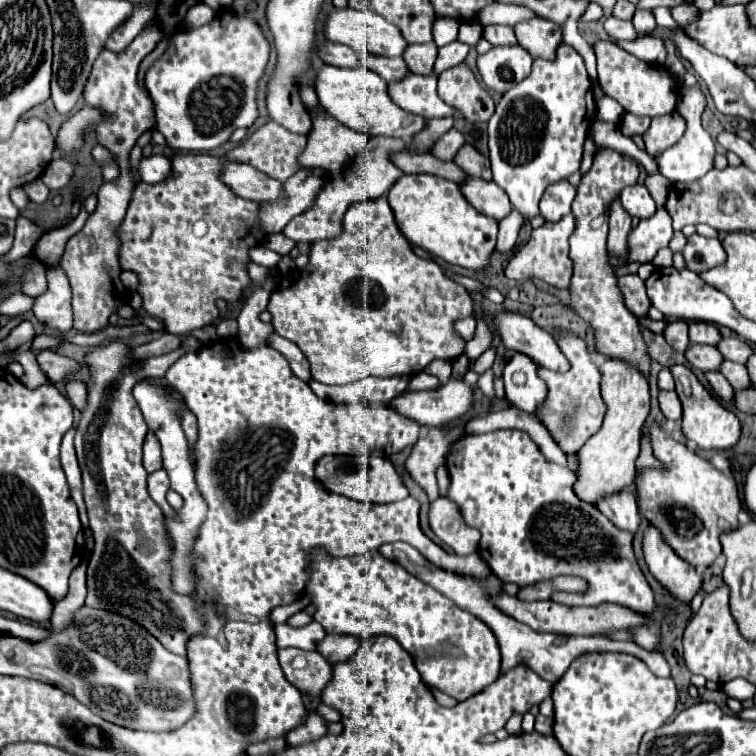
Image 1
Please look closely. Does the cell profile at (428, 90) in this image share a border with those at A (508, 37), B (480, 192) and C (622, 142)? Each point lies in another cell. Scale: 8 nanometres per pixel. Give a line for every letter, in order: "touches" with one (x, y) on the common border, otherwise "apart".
A: apart
B: apart
C: apart

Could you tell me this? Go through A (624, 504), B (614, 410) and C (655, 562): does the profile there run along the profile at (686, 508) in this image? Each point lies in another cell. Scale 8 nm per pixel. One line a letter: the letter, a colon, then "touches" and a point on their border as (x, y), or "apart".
A: touches (636, 504)
B: touches (641, 427)
C: touches (673, 549)

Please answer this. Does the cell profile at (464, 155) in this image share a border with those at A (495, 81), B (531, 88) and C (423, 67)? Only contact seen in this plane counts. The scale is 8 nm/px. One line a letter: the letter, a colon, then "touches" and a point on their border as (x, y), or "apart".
A: apart
B: touches (490, 168)
C: apart

